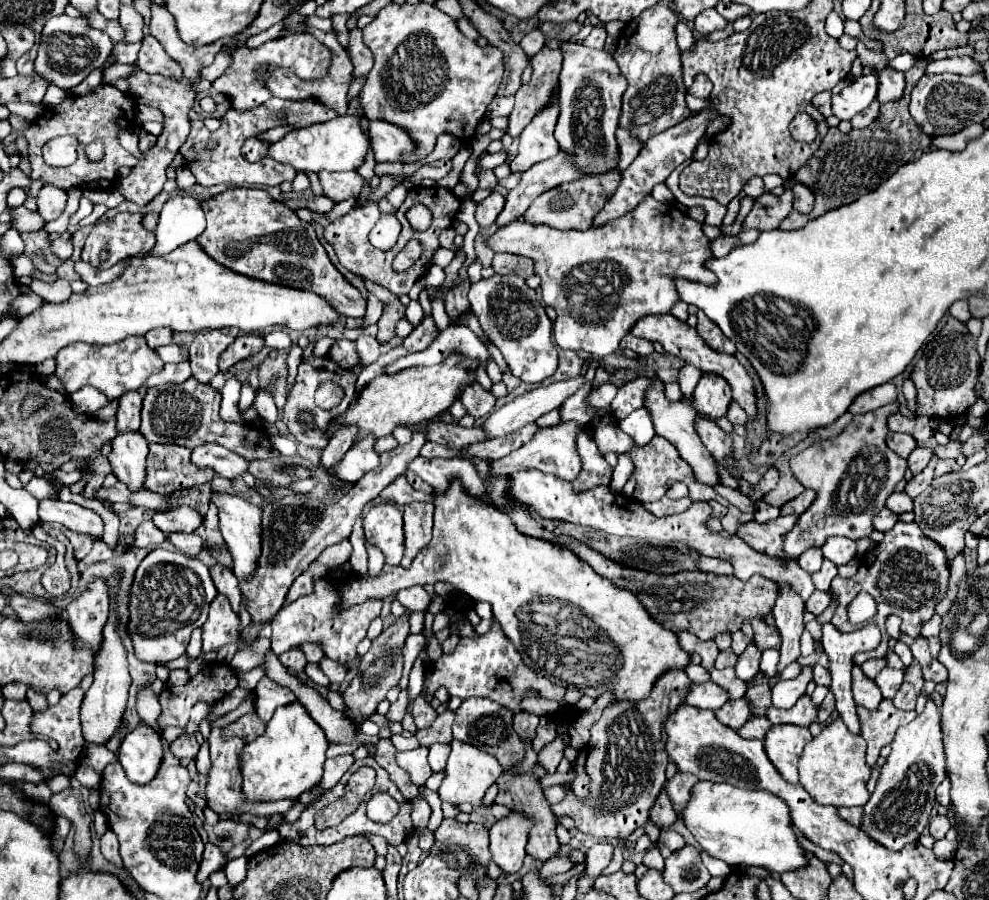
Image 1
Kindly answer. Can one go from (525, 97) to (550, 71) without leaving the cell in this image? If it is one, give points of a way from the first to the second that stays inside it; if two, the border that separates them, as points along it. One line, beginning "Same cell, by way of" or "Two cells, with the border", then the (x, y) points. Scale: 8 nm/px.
Same cell, by way of (542, 90)

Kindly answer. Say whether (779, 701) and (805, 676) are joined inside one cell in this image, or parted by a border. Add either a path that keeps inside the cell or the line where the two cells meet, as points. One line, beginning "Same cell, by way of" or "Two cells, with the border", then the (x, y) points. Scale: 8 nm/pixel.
Same cell, by way of (790, 686)

